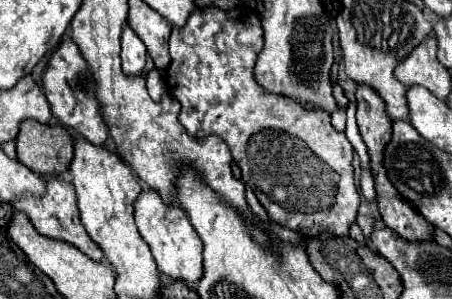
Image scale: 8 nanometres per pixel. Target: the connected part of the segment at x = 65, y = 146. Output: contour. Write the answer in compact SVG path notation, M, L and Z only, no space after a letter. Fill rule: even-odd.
M23 121L17 135L19 161L37 175L59 175L69 169L73 159L71 131L57 125L57 139L53 125L39 125L37 121Z

